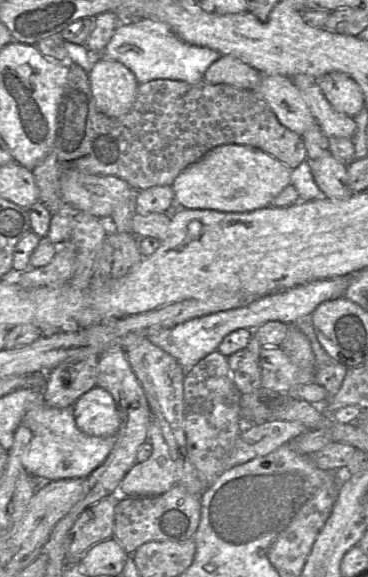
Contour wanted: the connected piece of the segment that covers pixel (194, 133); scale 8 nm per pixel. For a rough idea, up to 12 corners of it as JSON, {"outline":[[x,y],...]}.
{"outline":[[69,64],[53,147],[32,171],[52,214],[68,169],[172,186],[227,144],[290,170],[303,137],[255,92],[139,84],[97,109]]}

